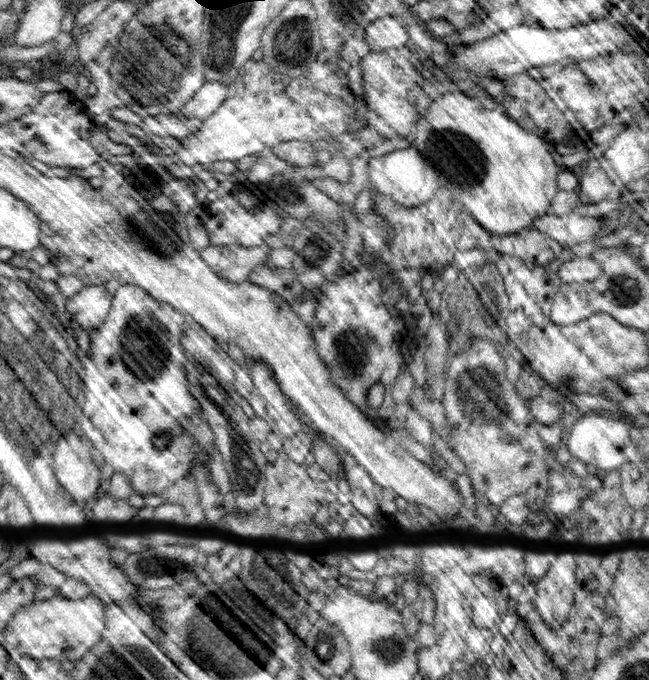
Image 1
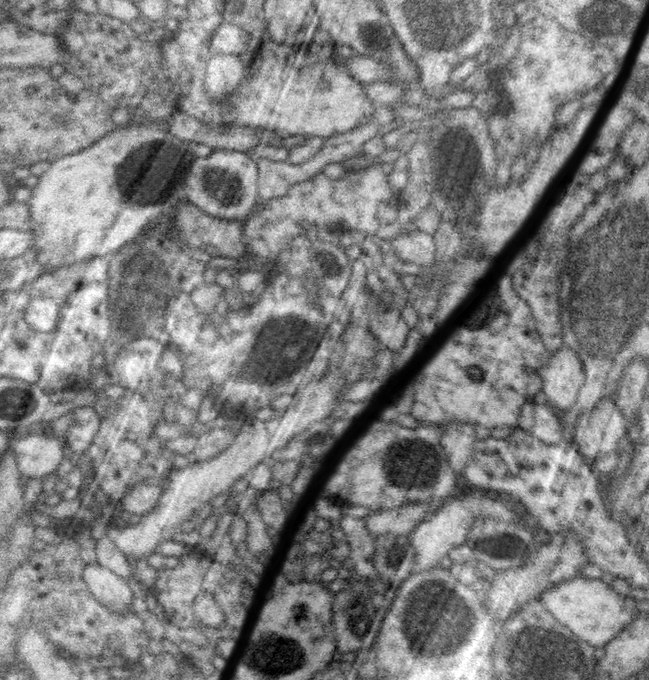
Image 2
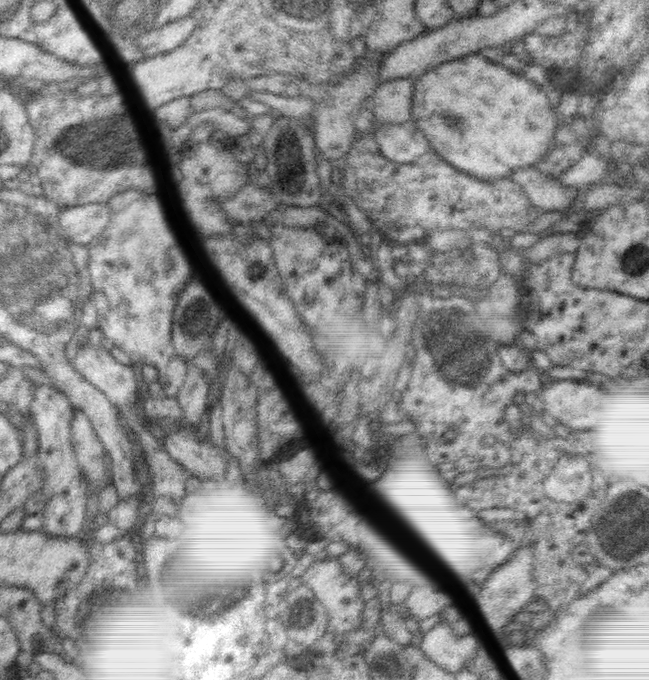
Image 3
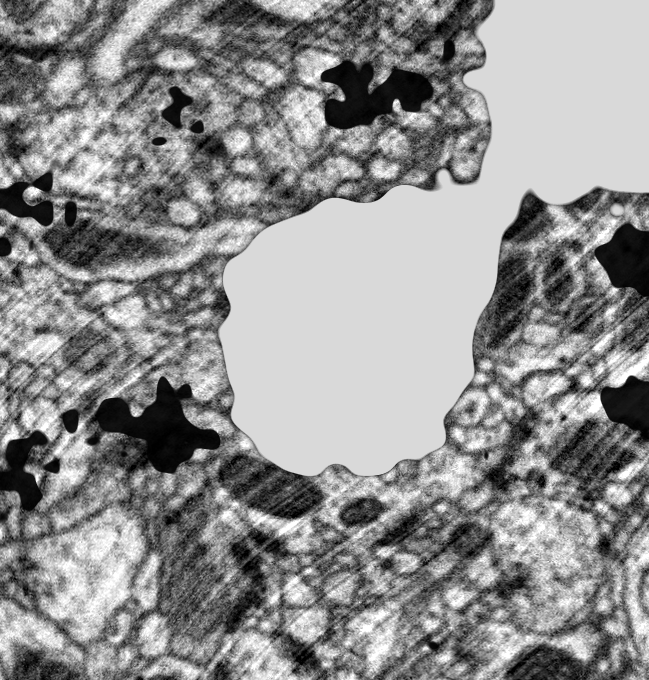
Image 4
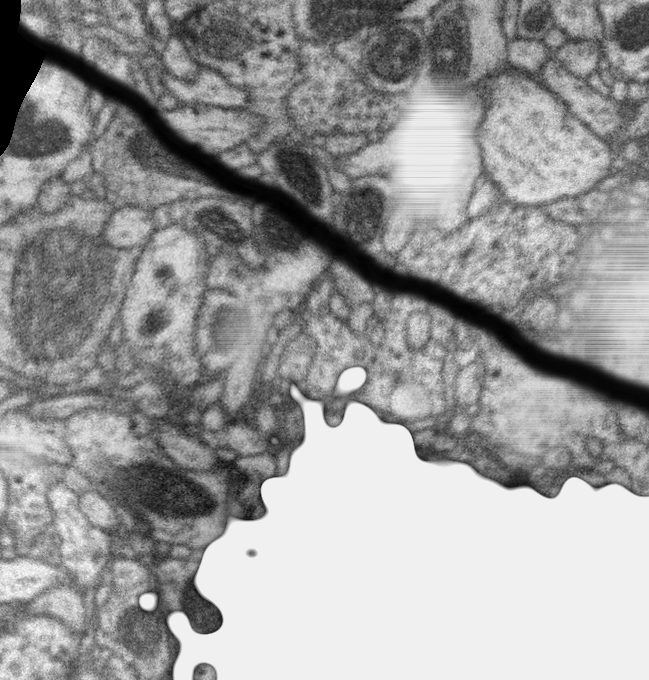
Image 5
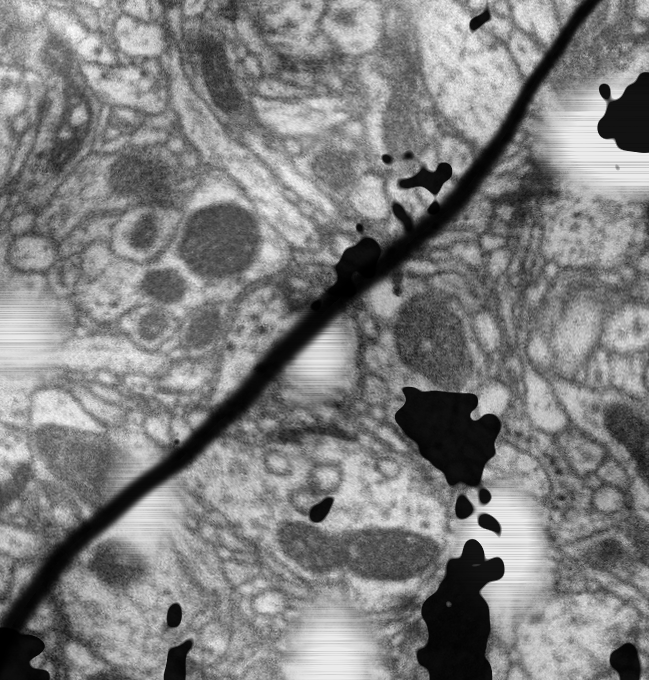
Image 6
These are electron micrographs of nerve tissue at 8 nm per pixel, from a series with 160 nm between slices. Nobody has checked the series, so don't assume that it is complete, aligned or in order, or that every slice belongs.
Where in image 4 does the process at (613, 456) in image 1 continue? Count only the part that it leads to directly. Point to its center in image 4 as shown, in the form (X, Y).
(128, 313)

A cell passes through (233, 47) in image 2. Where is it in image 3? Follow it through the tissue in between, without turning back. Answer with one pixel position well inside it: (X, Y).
(430, 8)

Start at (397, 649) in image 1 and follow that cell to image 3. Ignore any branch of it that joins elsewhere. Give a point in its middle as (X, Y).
(339, 595)

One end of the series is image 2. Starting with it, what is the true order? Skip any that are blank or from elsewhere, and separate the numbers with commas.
2, 1, 3, 5, 6, 4

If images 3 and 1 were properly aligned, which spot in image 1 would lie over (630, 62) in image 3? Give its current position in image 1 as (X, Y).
(616, 106)

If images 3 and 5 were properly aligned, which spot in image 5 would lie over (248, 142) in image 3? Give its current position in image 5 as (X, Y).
(328, 209)

